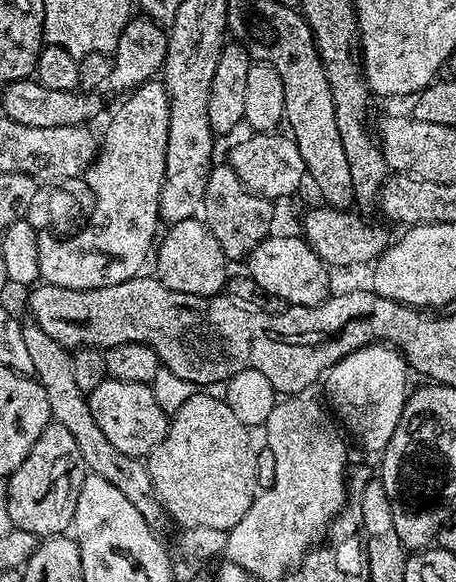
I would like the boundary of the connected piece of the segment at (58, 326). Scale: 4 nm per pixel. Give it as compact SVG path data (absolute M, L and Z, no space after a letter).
M139 275L124 283L116 283L99 289L69 289L42 283L30 289L28 309L40 328L51 333L61 345L71 351L79 347L113 347L133 341L144 343L154 348L163 366L170 369L172 375L180 375L180 379L189 381L194 387L214 387L210 385L216 384L217 381L225 383L240 371L247 369L246 357L250 351L250 335L246 335L246 329L268 327L272 323L274 323L272 327L278 327L280 323L288 329L294 325L298 329L300 327L316 329L318 325L316 321L326 321L326 329L332 329L332 327L338 327L342 321L346 321L350 315L356 315L360 311L370 311L372 296L369 288L366 288L367 290L354 289L351 293L335 292L319 305L291 305L283 313L278 313L278 319L268 319L268 311L265 308L251 308L225 295L205 297L183 293L181 288L164 287L164 283L160 283L157 276L146 276Z

